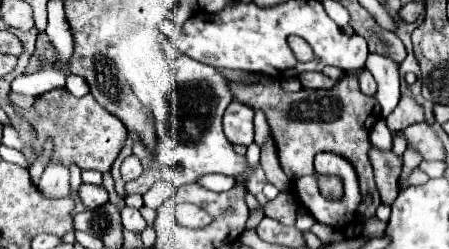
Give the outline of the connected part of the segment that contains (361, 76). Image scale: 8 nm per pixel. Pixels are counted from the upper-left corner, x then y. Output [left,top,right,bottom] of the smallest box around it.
[348,68,376,96]

